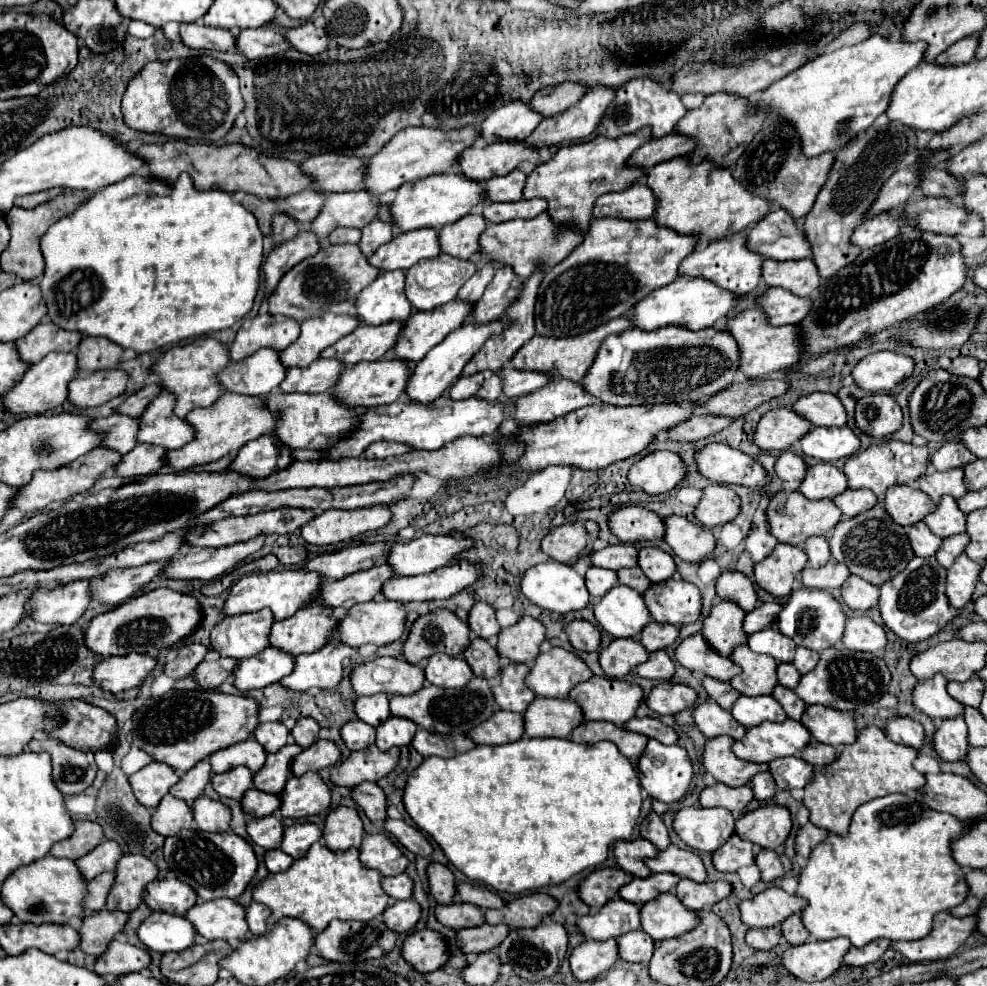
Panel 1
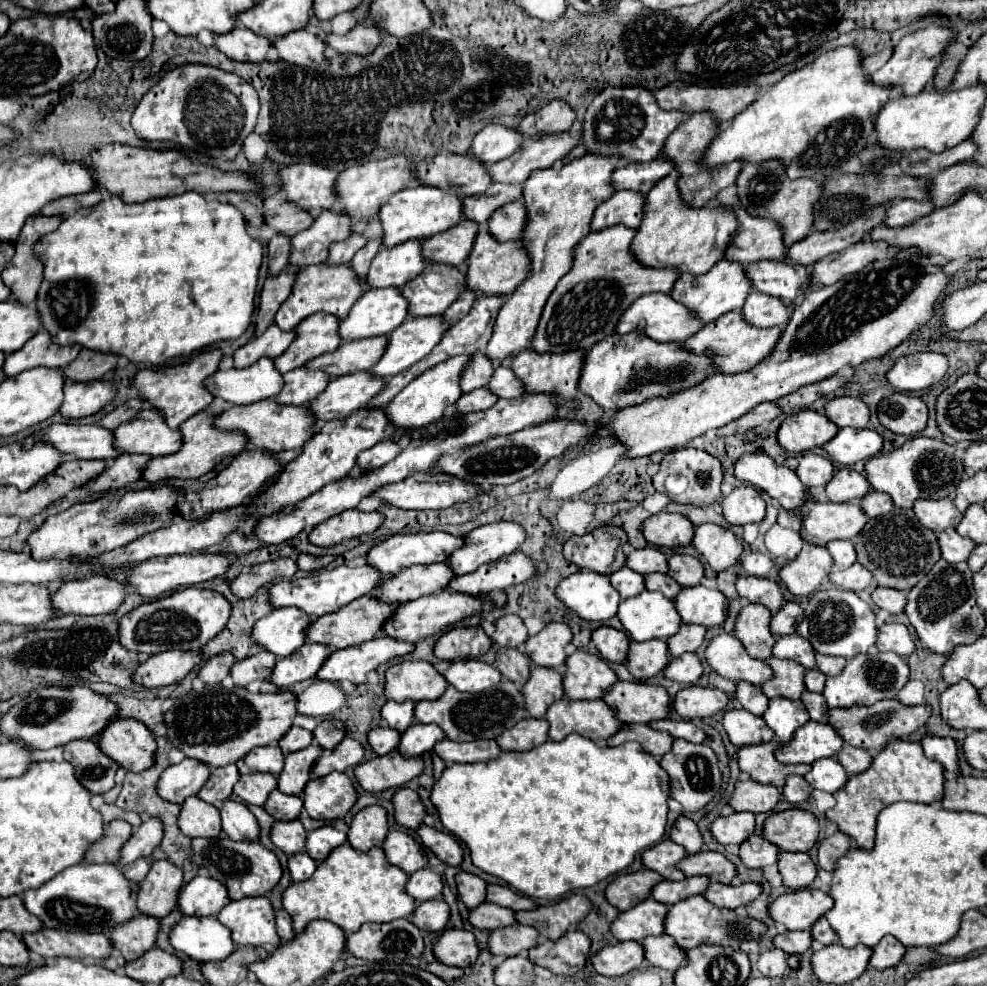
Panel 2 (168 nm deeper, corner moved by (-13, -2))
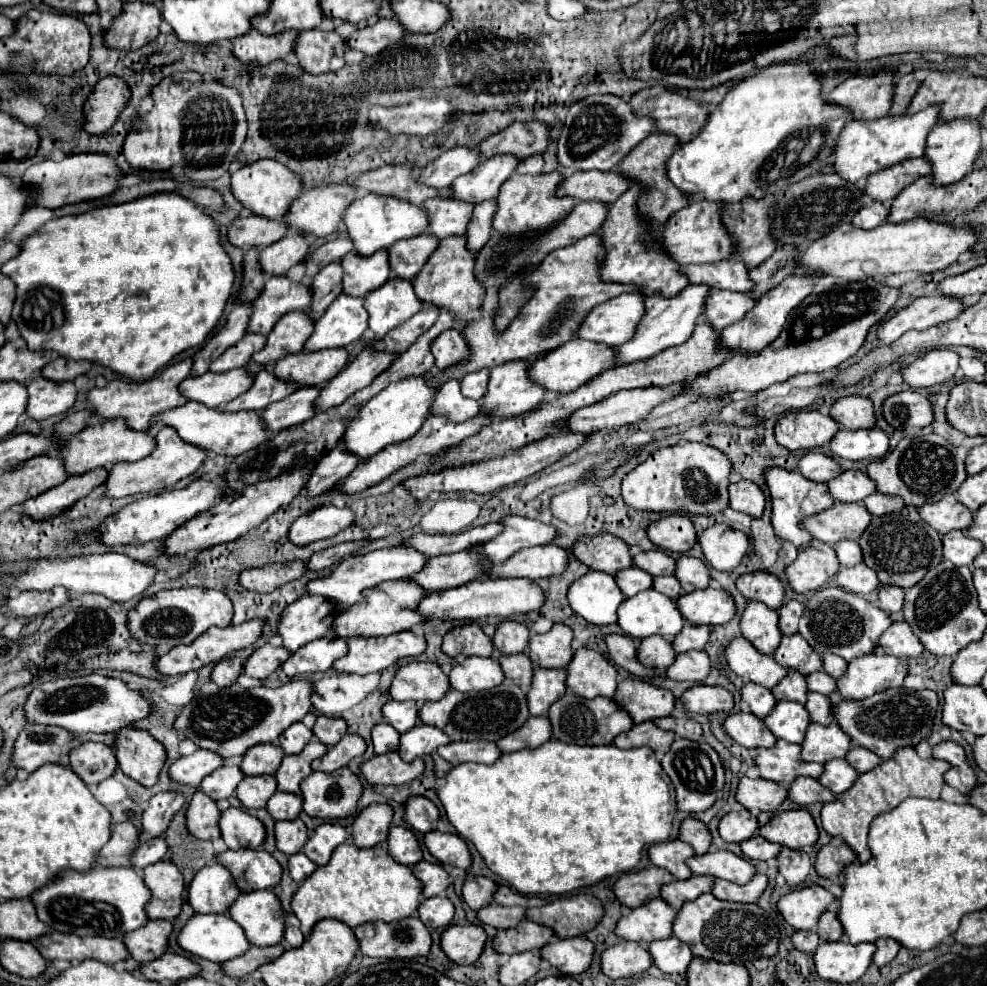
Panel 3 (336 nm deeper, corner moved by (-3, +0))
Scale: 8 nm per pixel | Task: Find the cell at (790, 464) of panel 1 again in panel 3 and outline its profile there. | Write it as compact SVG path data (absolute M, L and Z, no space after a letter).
M819 452L803 454L797 466L799 466L799 472L813 482L829 482L831 478L835 478L841 472L839 464L833 458L819 454Z

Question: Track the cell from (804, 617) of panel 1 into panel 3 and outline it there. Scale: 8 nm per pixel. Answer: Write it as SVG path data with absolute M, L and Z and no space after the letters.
M821 588L817 590L805 604L805 612L799 620L799 628L797 632L807 640L807 644L815 650L815 652L831 652L837 654L845 660L853 660L865 654L871 654L877 638L891 626L889 616L879 610L877 606L873 606L871 602L867 602L863 596L859 594L851 594L843 588Z

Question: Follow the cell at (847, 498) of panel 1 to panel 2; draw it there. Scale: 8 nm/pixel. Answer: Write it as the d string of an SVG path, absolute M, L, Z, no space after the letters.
M871 490L871 492L869 492L869 498L863 498L863 500L861 500L861 508L863 508L865 514L869 514L871 518L877 518L877 516L887 514L887 512L893 508L893 500L891 500L889 494L885 494L885 492L875 492L875 490Z

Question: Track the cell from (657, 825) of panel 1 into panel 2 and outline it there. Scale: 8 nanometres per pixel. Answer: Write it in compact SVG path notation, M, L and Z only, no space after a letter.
M679 816L679 820L675 822L675 826L671 830L671 840L685 846L685 850L689 854L697 854L703 850L703 836L701 836L697 824L685 816Z

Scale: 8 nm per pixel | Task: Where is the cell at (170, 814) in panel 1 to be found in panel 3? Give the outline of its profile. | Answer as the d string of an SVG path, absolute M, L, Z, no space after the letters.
M197 790L193 794L193 800L187 808L185 814L187 820L187 830L201 840L211 840L219 836L219 808L215 804L215 800L207 798L201 790Z

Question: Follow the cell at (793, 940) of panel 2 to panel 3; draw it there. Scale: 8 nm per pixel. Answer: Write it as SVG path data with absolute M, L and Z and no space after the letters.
M799 930L799 932L795 932L795 934L791 936L791 944L793 944L797 950L801 950L801 952L813 954L815 948L817 948L817 944L819 944L819 936L817 936L815 930Z

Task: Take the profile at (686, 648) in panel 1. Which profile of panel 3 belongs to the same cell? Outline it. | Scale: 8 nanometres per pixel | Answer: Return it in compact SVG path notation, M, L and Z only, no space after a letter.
M735 638L725 646L725 660L729 668L745 682L755 682L765 688L773 688L787 674L787 670L771 656L759 654L743 638Z

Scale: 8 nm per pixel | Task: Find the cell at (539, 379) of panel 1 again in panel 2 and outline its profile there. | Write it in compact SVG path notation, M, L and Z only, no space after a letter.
M505 364L499 366L499 368L493 372L487 388L489 388L495 396L499 396L499 398L517 398L517 396L523 394L521 380L517 380L515 374L513 374L513 370L511 370L509 366L505 366Z

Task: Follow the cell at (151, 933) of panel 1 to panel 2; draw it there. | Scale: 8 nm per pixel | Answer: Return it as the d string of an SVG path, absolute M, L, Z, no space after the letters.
M185 916L177 926L173 926L169 942L177 952L199 962L217 962L235 952L231 930L213 916Z

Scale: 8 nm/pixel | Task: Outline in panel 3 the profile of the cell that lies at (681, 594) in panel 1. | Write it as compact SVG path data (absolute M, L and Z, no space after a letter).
M703 588L695 590L691 594L679 596L675 600L681 616L689 620L691 624L725 624L733 618L735 614L735 602L725 590L715 590L715 588Z

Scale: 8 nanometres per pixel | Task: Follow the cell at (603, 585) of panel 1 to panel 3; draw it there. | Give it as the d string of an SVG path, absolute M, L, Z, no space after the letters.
M637 566L623 568L623 570L619 570L619 572L615 574L615 582L619 584L621 592L623 592L627 598L635 596L635 594L641 592L641 590L651 588L651 580L653 580L653 576L647 574L647 572L643 572L643 570L637 568Z

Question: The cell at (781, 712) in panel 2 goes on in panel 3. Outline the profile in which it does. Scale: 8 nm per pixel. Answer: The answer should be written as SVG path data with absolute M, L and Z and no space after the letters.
M777 702L763 722L777 738L801 744L805 728L809 726L809 714L799 702Z

